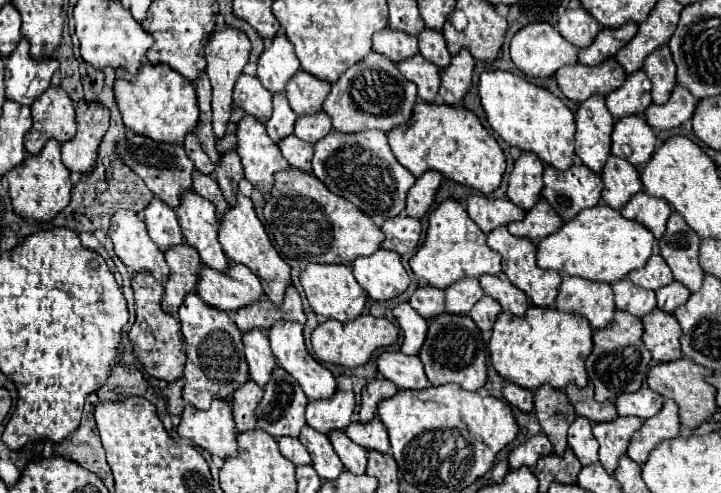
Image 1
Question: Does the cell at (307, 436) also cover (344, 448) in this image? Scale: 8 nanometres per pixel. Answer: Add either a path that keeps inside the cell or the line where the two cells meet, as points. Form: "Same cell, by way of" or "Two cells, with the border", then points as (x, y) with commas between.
Two cells, with the border (328, 434), (329, 441), (332, 443), (335, 453), (337, 453), (337, 455), (341, 458), (341, 461), (343, 462), (344, 470)

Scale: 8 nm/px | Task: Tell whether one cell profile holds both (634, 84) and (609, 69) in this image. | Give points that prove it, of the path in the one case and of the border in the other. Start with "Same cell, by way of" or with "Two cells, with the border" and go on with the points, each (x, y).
Two cells, with the border (605, 98), (606, 96), (609, 96), (613, 91), (616, 91), (619, 87), (621, 87), (621, 85), (625, 82), (625, 79), (628, 76)

